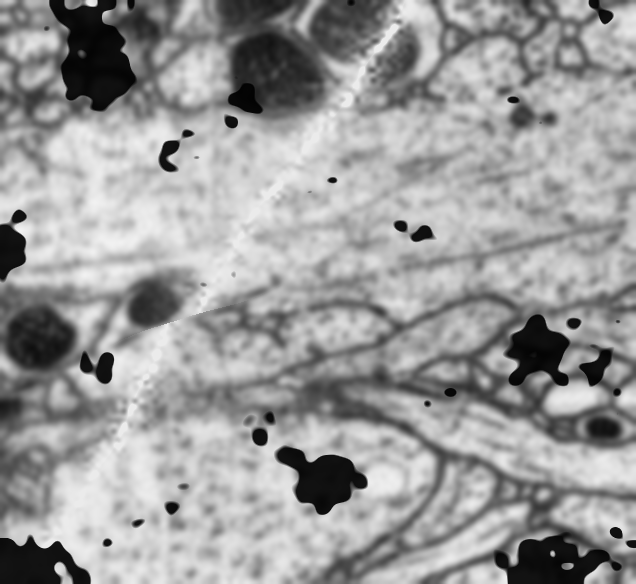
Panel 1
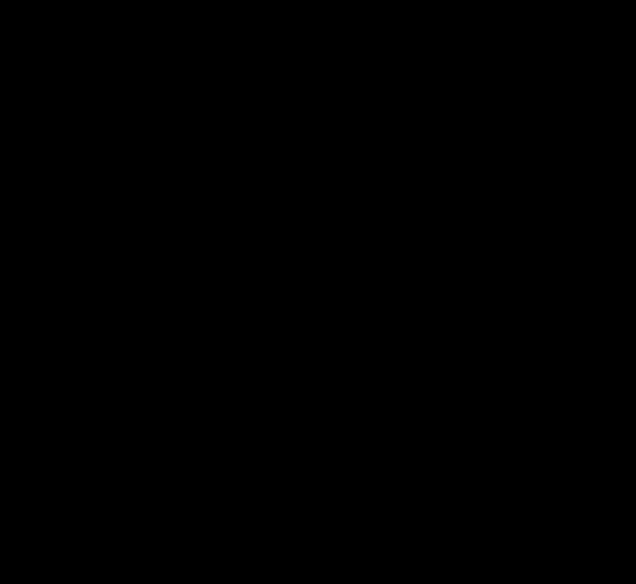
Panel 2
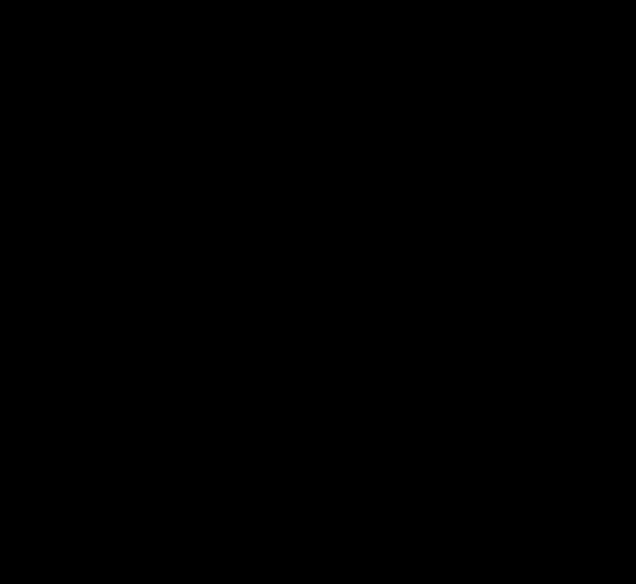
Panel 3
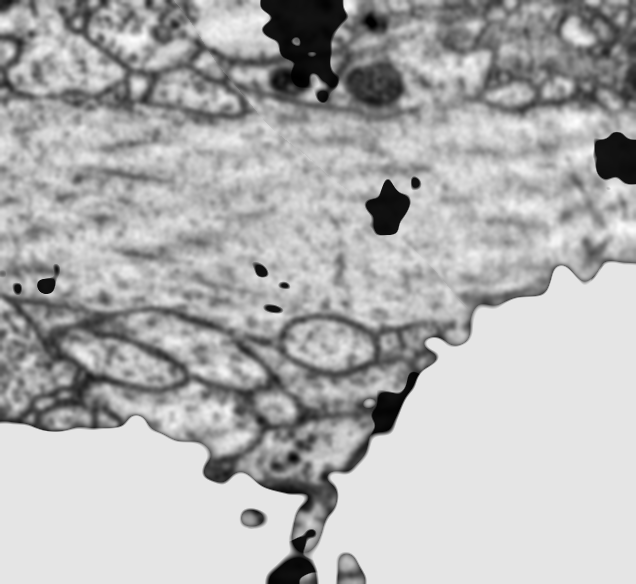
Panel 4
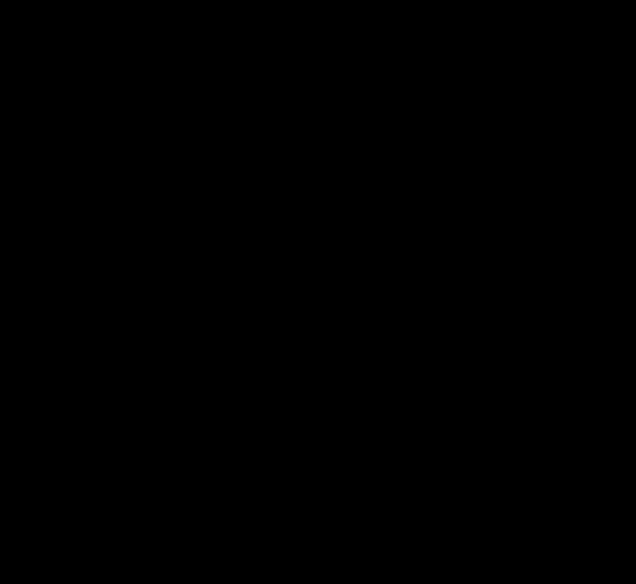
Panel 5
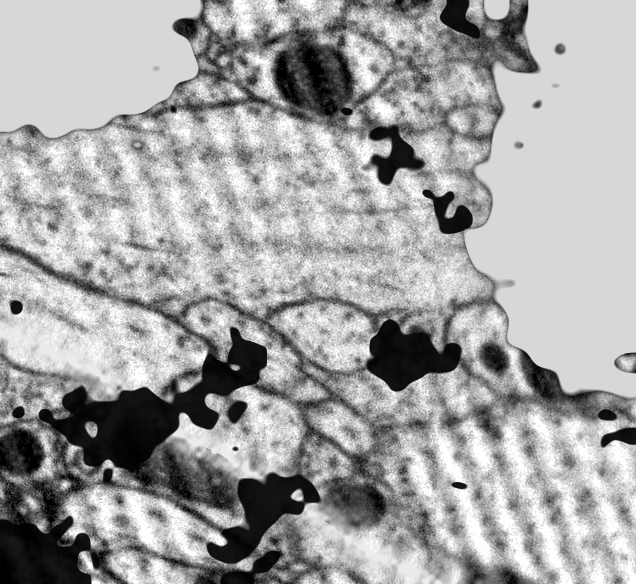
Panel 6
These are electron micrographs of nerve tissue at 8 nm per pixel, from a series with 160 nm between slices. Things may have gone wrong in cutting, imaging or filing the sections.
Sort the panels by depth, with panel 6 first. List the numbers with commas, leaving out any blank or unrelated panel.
6, 4, 1

